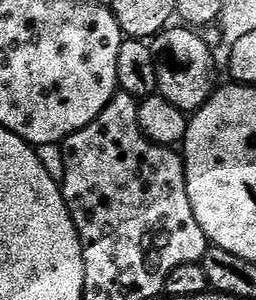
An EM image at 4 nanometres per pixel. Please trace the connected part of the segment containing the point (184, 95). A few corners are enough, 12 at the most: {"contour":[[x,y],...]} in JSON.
{"contour":[[166,28],[152,38],[157,88],[196,111],[215,91],[217,65],[200,32]]}

